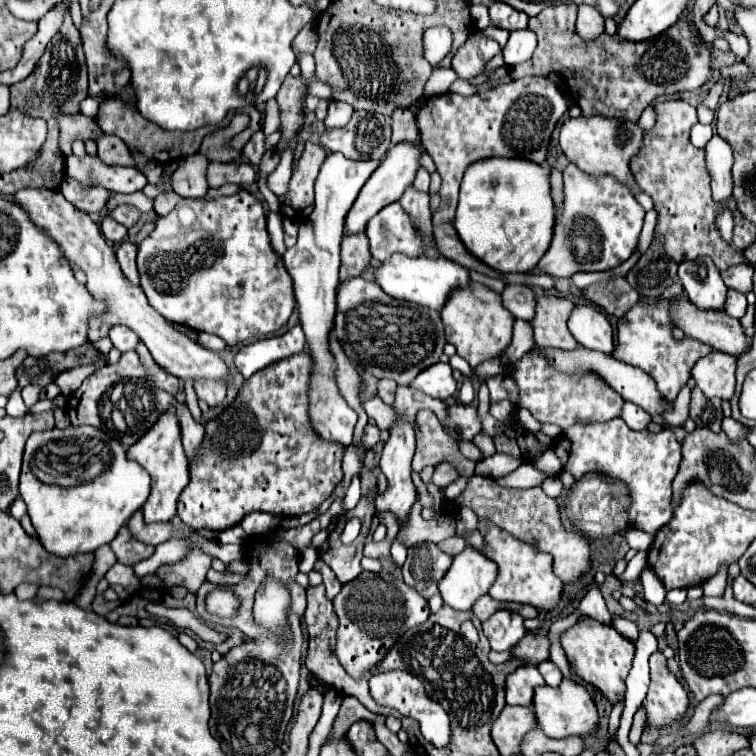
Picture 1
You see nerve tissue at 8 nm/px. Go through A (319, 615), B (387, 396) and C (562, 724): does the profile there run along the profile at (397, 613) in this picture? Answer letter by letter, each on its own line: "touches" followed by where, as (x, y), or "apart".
A: touches (336, 642)
B: apart
C: apart

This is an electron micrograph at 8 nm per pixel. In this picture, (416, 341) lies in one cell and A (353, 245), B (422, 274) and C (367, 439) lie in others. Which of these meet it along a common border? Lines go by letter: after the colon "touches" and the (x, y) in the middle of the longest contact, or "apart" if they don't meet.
A: touches (350, 278)
B: touches (401, 299)
C: apart

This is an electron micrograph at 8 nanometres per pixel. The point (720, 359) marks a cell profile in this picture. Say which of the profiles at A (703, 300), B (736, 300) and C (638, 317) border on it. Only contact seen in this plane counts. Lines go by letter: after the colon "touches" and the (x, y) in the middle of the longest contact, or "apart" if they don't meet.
A: apart
B: apart
C: touches (697, 361)

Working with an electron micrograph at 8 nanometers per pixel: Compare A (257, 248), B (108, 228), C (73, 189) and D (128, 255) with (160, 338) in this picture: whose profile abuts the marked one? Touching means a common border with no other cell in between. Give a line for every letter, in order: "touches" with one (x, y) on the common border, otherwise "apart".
A: touches (153, 307)
B: touches (105, 237)
C: touches (71, 203)
D: touches (121, 269)

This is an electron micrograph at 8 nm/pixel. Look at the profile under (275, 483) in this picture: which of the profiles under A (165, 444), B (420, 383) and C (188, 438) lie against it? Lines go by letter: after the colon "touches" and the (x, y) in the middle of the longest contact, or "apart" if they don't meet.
A: touches (183, 487)
B: apart
C: touches (201, 444)

